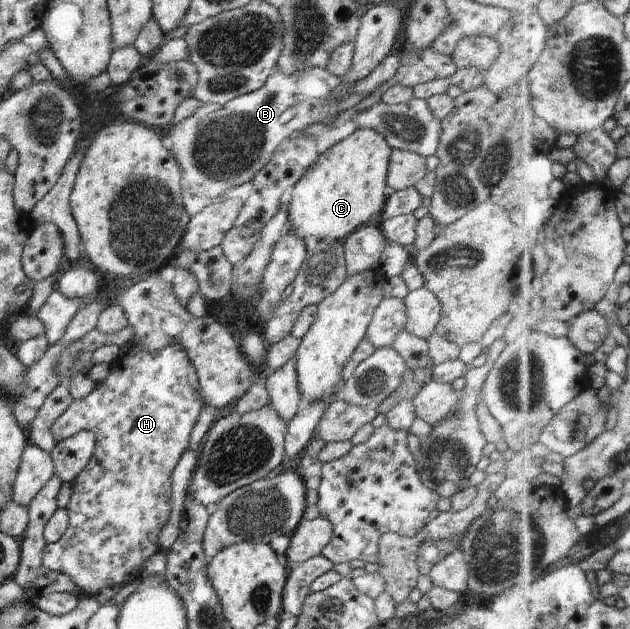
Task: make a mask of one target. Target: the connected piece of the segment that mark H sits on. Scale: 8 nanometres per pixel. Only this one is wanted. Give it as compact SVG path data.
M134 345L114 362L104 384L94 388L86 398L73 399L51 424L56 442L80 431L93 432L97 442L89 463L72 482L73 493L66 508L68 528L60 540L48 543L42 553L42 564L67 574L84 597L94 597L102 588L121 587L132 581L143 564L162 550L159 532L167 525L173 503L170 474L176 468L178 458L189 448L192 429L203 411L205 402L199 390L196 369L181 346L170 345L150 354Z

